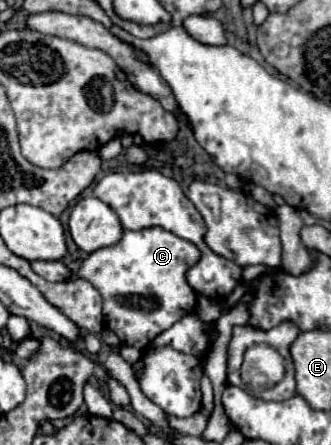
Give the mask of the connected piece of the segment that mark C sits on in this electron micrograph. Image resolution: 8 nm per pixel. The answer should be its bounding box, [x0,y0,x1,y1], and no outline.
[79,228,199,350]

